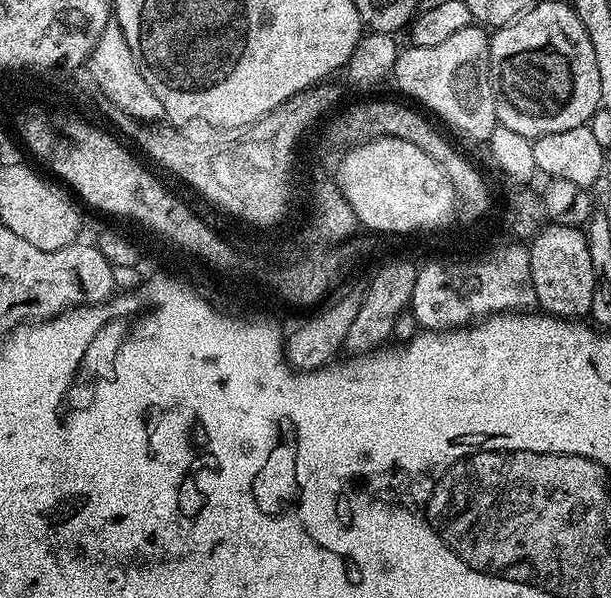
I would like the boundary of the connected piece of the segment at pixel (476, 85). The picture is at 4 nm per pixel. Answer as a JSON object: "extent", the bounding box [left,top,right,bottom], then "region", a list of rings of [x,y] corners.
{"extent":[392,25,498,143],"region":[[[474,25],[460,29],[460,33],[447,37],[440,45],[424,45],[410,51],[399,50],[392,72],[392,79],[407,95],[405,98],[415,99],[410,100],[415,104],[423,103],[418,105],[431,116],[439,115],[458,132],[480,143],[487,142],[498,125],[490,70],[490,35],[481,26]]]}

